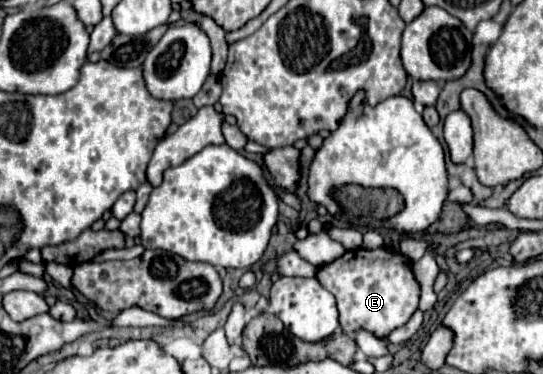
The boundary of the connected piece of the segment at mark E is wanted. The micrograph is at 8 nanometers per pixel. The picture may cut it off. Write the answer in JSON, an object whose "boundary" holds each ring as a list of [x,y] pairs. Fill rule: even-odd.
{"boundary":[[[387,248],[347,250],[335,262],[321,266],[317,280],[337,298],[339,324],[349,336],[357,330],[367,330],[379,338],[387,338],[413,316],[419,304],[419,284],[413,276],[411,260]]]}

